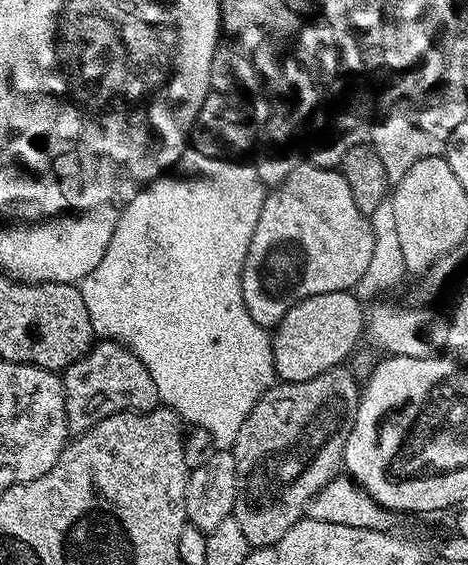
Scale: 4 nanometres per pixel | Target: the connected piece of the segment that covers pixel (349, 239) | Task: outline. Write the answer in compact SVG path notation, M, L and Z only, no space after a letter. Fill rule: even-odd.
M297 163L282 184L268 192L261 207L261 219L253 231L247 258L243 264L243 298L249 315L258 325L274 327L297 302L329 291L351 291L365 275L373 255L373 227L368 214L362 213L338 168Z

